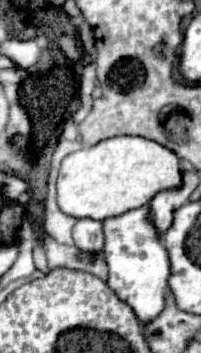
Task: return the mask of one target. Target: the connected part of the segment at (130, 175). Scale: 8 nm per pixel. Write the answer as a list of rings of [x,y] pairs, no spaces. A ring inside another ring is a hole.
[[[118,136],[82,148],[62,160],[58,174],[58,206],[74,218],[106,220],[142,208],[162,190],[182,186],[180,158],[166,146],[142,136]]]

